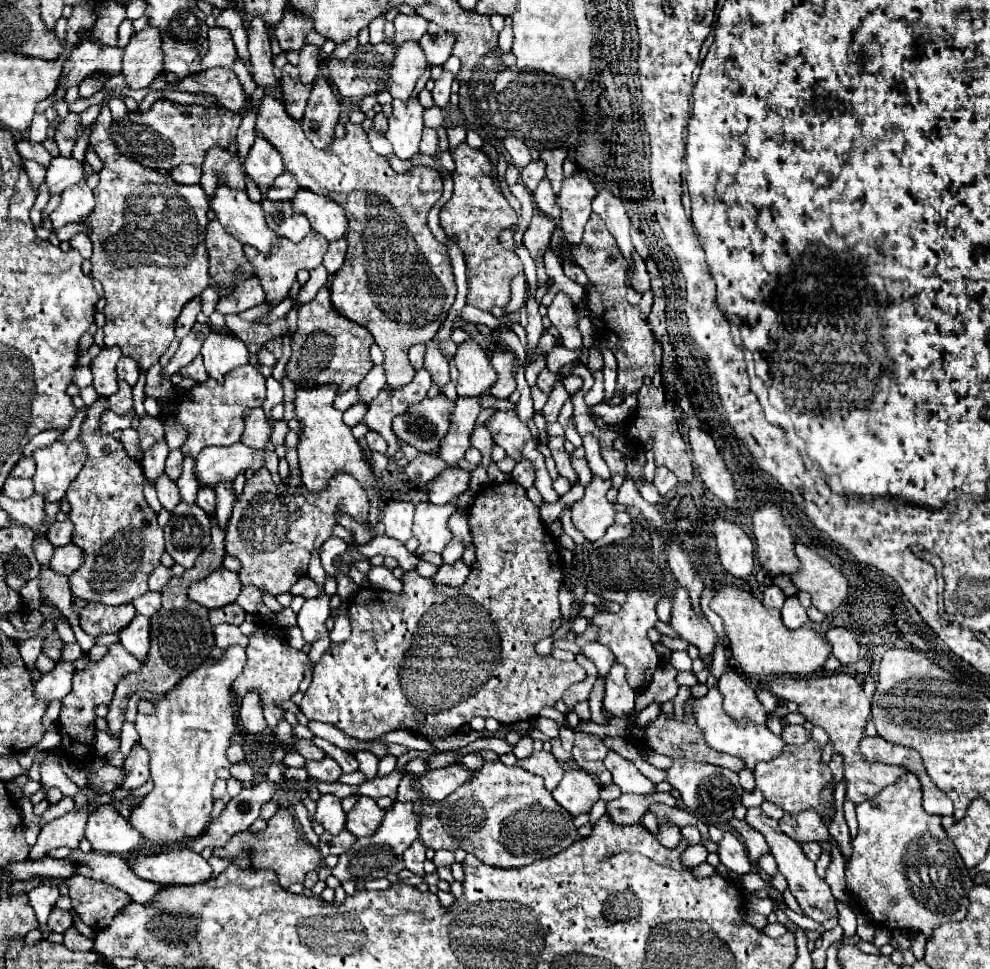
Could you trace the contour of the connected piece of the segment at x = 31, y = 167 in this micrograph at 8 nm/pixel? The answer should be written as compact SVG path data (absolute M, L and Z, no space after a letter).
M24 161L24 169L26 169L28 177L30 177L32 187L38 189L38 187L44 183L44 173L46 173L46 169L44 169L42 165L34 163L34 161Z

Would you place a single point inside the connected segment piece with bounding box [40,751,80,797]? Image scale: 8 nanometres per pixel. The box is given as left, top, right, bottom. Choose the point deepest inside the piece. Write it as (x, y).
(52, 775)

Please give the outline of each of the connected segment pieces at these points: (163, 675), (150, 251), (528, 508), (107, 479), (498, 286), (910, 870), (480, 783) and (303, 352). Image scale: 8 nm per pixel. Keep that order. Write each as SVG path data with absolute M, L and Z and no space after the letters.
M212 517L212 543L210 543L210 547L200 555L194 569L184 571L182 577L172 577L162 589L162 607L150 619L152 621L152 631L150 631L152 633L152 637L150 637L152 647L150 647L148 659L140 667L138 673L130 673L118 683L114 699L110 703L110 711L106 715L108 731L120 733L120 727L124 723L126 705L128 705L128 699L134 695L134 691L138 691L138 689L154 689L154 693L172 691L176 683L180 683L188 673L196 671L210 655L210 651L214 647L214 631L212 631L206 607L200 607L194 601L190 601L186 591L188 591L190 583L196 583L196 581L204 579L206 575L210 575L214 569L222 567L224 555L226 555L224 553L224 533L222 533L222 529L218 529L218 525Z
M102 107L96 129L90 135L90 145L96 149L104 167L100 171L100 183L94 189L96 207L82 223L88 227L88 237L94 245L94 253L90 259L92 275L104 287L106 347L118 345L122 349L122 355L132 357L140 369L148 371L170 347L174 339L174 323L180 315L180 309L208 287L208 251L204 249L204 229L208 225L206 213L210 207L208 197L200 185L176 185L174 195L166 197L164 217L150 215L150 223L144 223L144 183L166 183L170 175L162 175L154 169L142 167L136 159L122 155L110 135L110 123L110 109Z
M506 481L500 485L488 485L482 493L478 493L476 501L472 503L472 507L466 511L466 519L468 519L468 527L472 531L472 539L474 539L474 547L476 547L476 559L472 563L472 571L466 579L466 583L462 587L446 587L446 585L436 585L430 579L420 577L416 571L404 573L402 575L402 583L404 583L404 593L402 595L392 595L390 591L380 591L380 589L360 589L358 595L352 599L350 609L348 609L348 617L352 623L352 635L348 637L348 641L344 643L336 643L330 645L326 649L326 653L322 655L322 659L316 663L314 673L312 673L312 683L308 687L308 691L304 693L304 699L300 703L300 711L310 719L310 721L322 721L322 723L330 723L336 725L340 731L344 731L346 735L360 739L360 741L372 741L388 731L394 729L410 729L416 731L420 735L426 737L446 737L456 733L462 725L470 723L472 717L494 717L500 723L516 723L516 721L528 721L532 717L538 717L542 707L552 707L556 701L562 699L564 691L586 679L586 671L578 665L576 661L556 661L552 657L538 657L534 651L534 645L544 639L544 637L552 637L556 633L556 629L562 625L562 617L560 617L560 605L558 605L558 591L562 587L562 559L560 553L556 549L556 543L552 539L552 535L546 531L538 507L528 499L526 489L516 483L516 481Z
M100 397L88 409L80 433L88 445L88 461L66 491L72 507L68 519L74 523L72 543L86 551L84 565L70 575L70 589L74 597L90 603L122 605L148 591L148 577L164 553L164 533L156 521L158 515L144 499L142 467L128 457L120 441L96 431L106 407L108 401Z
M460 143L452 153L456 169L452 173L454 193L450 201L440 211L440 225L446 235L458 239L460 249L466 257L466 275L468 275L468 305L474 305L482 311L490 311L494 307L506 307L510 303L510 283L522 273L522 261L510 249L506 249L498 235L512 227L518 221L516 211L508 205L506 197L496 189L492 179L492 163L490 159L478 151L470 149L466 143Z
M904 773L896 785L888 785L872 799L856 807L858 813L858 835L852 841L852 857L846 865L846 887L848 891L864 901L868 913L874 917L874 923L880 923L888 929L904 929L908 933L922 933L932 937L932 929L950 921L964 921L968 913L968 893L974 887L974 881L964 867L960 853L954 843L948 839L946 831L940 825L938 815L928 815L922 809L922 791L920 781L912 773Z
M488 761L474 771L472 781L450 793L444 801L414 801L422 811L418 835L426 847L464 849L492 867L514 869L548 859L570 847L576 839L574 819L546 791L542 777L530 775L522 767L508 767L502 761Z
M322 287L310 303L298 309L298 327L292 333L292 357L286 365L286 375L300 389L336 385L338 393L346 393L374 367L370 357L372 343L372 333L368 333L368 329L336 313L330 303L330 289Z

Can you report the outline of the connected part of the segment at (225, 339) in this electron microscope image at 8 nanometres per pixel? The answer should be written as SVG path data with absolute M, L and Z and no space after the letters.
M210 333L202 345L204 367L210 377L222 381L224 375L248 363L248 349L236 335Z

